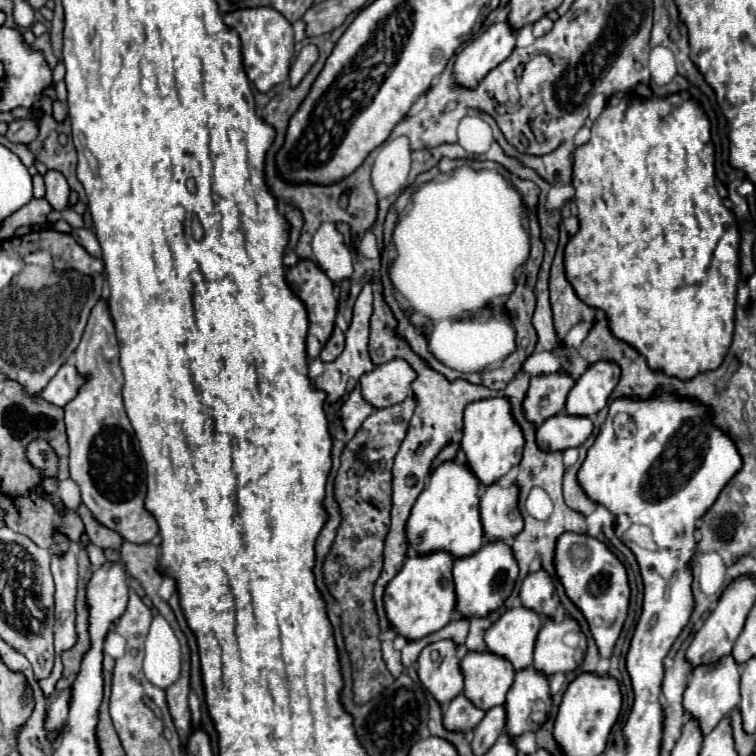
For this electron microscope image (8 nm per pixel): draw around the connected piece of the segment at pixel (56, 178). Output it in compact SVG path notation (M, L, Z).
M48 171L44 175L44 181L46 181L46 201L52 205L54 211L64 211L68 207L70 195L70 187L64 175L60 175L58 171Z

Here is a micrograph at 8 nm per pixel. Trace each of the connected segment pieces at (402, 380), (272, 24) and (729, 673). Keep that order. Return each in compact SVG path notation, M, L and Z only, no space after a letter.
M392 359L364 373L360 379L364 399L376 407L390 407L406 399L408 385L416 379L416 371L404 359Z
M250 7L248 11L232 11L224 15L224 23L236 29L242 43L246 75L260 93L266 93L274 85L288 79L290 59L294 53L294 31L292 25L274 7Z
M724 655L724 659L718 659L716 663L700 665L694 669L684 691L684 709L694 719L698 719L704 735L708 735L720 723L720 719L726 717L740 703L740 669L742 667L732 655Z

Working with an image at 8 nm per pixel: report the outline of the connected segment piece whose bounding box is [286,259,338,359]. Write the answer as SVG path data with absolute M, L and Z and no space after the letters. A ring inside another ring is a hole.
M302 259L298 261L294 267L288 269L286 273L286 281L290 283L290 289L304 301L306 311L308 311L308 321L310 321L310 329L308 329L308 339L306 339L306 351L308 357L314 359L320 355L322 347L326 345L328 337L332 335L334 329L334 319L338 313L338 301L334 297L334 283L326 277L326 273L310 259Z

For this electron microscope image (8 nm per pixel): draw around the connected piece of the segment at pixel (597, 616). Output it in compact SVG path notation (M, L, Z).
M564 533L558 539L556 545L556 573L568 593L568 597L580 607L584 613L590 631L596 639L598 651L602 657L610 657L616 639L620 637L622 625L628 615L628 603L630 603L630 585L626 567L622 561L596 537L590 537L586 533Z

